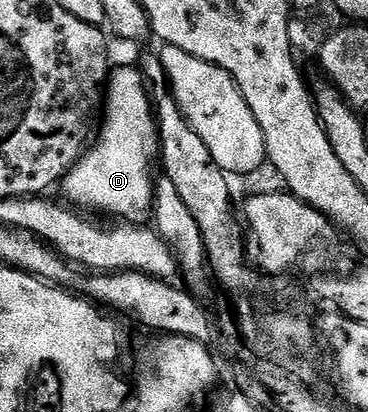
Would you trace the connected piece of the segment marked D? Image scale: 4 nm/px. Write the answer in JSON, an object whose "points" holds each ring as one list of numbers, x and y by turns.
{"points":[[115,66,104,88,100,130,78,164,61,180,60,188,71,199,69,202,83,212,99,211,102,215,115,215,118,221,145,224,152,215,156,182,155,176,150,176,150,166,155,166,158,154,158,124,148,84,137,66]]}

